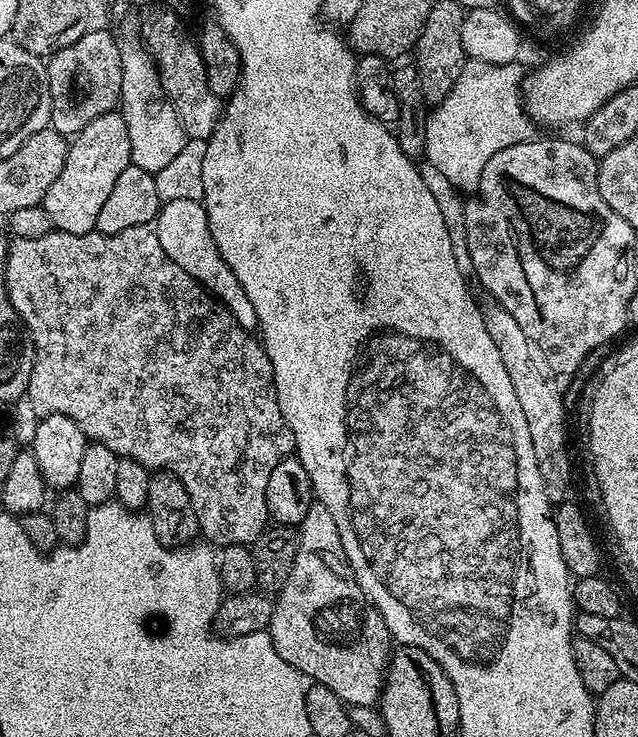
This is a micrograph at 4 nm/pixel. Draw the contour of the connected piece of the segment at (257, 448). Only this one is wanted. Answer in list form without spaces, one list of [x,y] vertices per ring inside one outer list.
[[[147,224],[130,226],[130,230],[109,236],[97,231],[79,236],[53,230],[42,234],[42,238],[15,238],[9,243],[8,261],[2,271],[6,274],[10,302],[20,315],[20,321],[28,327],[36,347],[36,361],[26,399],[34,406],[37,417],[66,414],[66,418],[78,422],[89,441],[106,446],[116,456],[138,462],[143,468],[176,476],[189,492],[200,532],[209,545],[255,544],[270,524],[266,506],[266,482],[270,482],[270,470],[274,470],[278,462],[289,459],[296,447],[294,434],[278,406],[272,363],[263,343],[253,333],[240,328],[228,308],[213,298],[197,280],[190,278],[178,262],[168,257],[166,250],[162,250],[162,242],[158,242],[155,227]]]

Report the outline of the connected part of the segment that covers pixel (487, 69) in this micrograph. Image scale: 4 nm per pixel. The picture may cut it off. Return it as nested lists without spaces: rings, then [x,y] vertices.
[[[469,59],[450,94],[428,113],[424,156],[446,183],[453,184],[463,194],[475,193],[486,162],[490,162],[498,150],[533,139],[534,122],[524,110],[522,95],[526,72],[519,66],[516,62],[490,65]]]

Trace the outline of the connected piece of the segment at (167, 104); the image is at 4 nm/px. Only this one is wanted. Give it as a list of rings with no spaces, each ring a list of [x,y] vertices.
[[[125,43],[120,53],[122,54],[122,94],[118,111],[130,130],[132,163],[142,170],[155,174],[181,153],[186,135],[171,99],[160,85],[159,71],[148,52],[139,43],[137,45]]]

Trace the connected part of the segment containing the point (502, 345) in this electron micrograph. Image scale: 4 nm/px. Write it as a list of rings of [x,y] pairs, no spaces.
[[[485,303],[482,311],[486,330],[490,333],[490,338],[494,338],[498,354],[502,354],[506,374],[510,374],[514,394],[518,394],[522,414],[526,414],[530,442],[534,442],[534,462],[538,462],[538,474],[542,474],[542,486],[546,490],[546,498],[549,504],[559,506],[569,499],[568,491],[572,488],[572,460],[568,457],[570,429],[561,424],[566,415],[564,392],[560,389],[561,377],[556,375],[550,362],[546,362],[546,354],[542,354],[542,350],[531,338],[526,338],[522,326],[514,322],[511,314],[506,314],[501,304]]]

